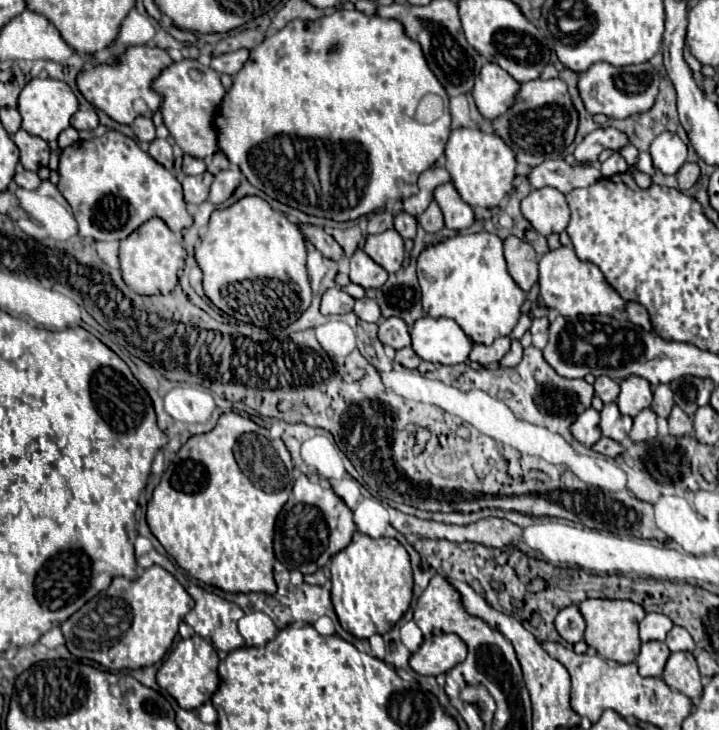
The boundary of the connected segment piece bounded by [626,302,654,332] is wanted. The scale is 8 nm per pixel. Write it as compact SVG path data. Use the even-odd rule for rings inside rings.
M628 302L626 312L628 312L628 316L630 316L630 322L634 322L636 326L640 326L640 328L644 328L644 330L648 330L648 332L654 332L650 314L648 314L648 310L644 310L644 306L640 306L638 302Z

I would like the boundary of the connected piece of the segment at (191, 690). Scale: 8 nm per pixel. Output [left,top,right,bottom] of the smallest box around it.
[156,636,220,710]

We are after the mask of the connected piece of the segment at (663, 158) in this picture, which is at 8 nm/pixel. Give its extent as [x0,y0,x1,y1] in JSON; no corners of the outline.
[650,132,688,174]

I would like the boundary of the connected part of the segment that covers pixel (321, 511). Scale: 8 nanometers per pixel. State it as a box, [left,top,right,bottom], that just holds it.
[274,476,356,574]

